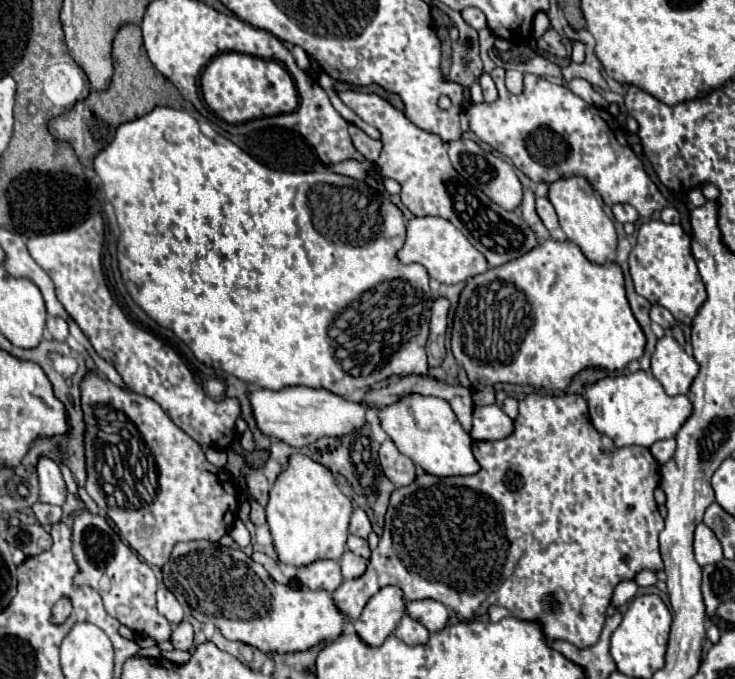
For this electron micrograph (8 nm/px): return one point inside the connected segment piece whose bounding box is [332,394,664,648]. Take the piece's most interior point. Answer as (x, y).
(558, 512)

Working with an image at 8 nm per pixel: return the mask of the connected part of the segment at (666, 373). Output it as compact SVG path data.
M670 332L658 340L656 352L652 354L652 374L664 386L668 396L688 394L692 380L698 374L696 360L674 340Z

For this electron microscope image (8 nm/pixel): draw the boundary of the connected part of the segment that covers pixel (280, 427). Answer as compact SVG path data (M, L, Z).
M292 386L278 392L252 388L250 402L252 402L258 428L264 434L272 436L274 440L282 440L294 448L308 446L324 436L330 436L330 438L346 436L366 424L366 412L370 410L370 406L364 402L354 402L354 400L336 396L328 390L322 390L322 388L316 390L306 386Z

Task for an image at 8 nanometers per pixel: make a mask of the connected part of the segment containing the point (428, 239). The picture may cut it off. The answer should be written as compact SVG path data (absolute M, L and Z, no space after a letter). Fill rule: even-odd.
M438 216L412 218L408 222L406 244L398 252L398 258L402 264L412 264L412 262L422 264L428 270L430 278L436 278L442 284L456 284L488 270L488 262L484 254L480 254L454 224Z

